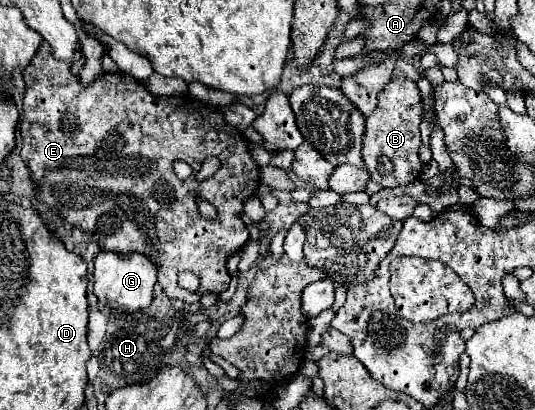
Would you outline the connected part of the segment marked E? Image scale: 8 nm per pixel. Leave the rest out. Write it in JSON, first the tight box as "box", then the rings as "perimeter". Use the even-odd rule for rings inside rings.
{"box":[19,40,261,303],"perimeter":[[[44,40],[23,75],[25,97],[23,121],[19,127],[23,137],[21,157],[31,169],[39,199],[49,207],[59,207],[61,219],[89,235],[103,251],[147,255],[159,269],[159,285],[169,299],[197,303],[205,293],[223,293],[231,279],[225,267],[227,257],[241,251],[249,239],[249,231],[239,213],[243,213],[245,201],[255,195],[261,183],[261,171],[249,153],[249,141],[223,119],[223,113],[217,107],[205,105],[189,93],[175,95],[175,101],[173,97],[157,97],[127,73],[103,73],[93,83],[83,85],[71,75],[71,66],[72,62],[55,59],[50,45]],[[211,155],[219,157],[221,167],[213,177],[197,181],[203,161]],[[175,161],[189,163],[193,175],[189,179],[179,179],[173,173]],[[195,193],[199,193],[203,201],[215,205],[217,217],[213,221],[201,217]],[[183,271],[191,271],[199,277],[199,291],[191,293],[177,285],[177,277]]]}

